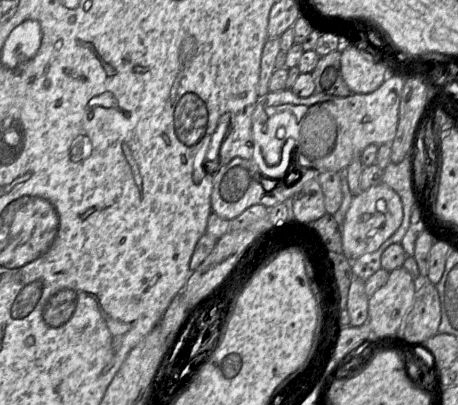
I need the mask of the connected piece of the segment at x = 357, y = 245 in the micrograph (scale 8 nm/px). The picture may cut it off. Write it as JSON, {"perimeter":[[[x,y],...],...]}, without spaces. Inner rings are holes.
{"perimeter":[[[385,183],[355,194],[341,226],[343,254],[348,259],[357,259],[377,251],[396,232],[402,219],[403,207],[400,197]]]}

